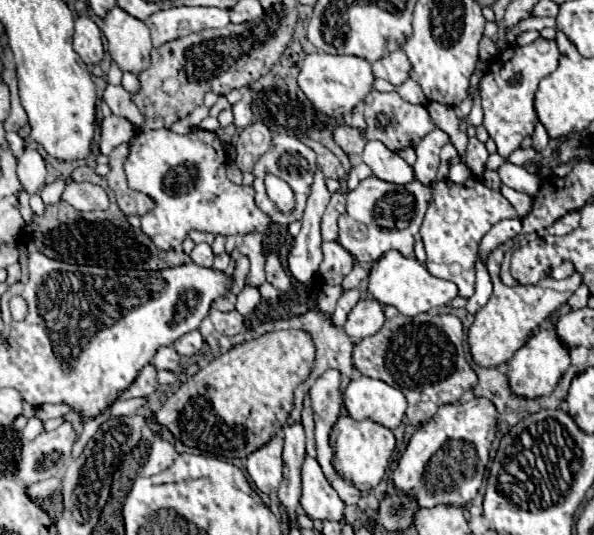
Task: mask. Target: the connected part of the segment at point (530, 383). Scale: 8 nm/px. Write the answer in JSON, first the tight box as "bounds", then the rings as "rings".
{"bounds":[507,330,569,398],"rings":[[[541,330],[539,334],[531,336],[523,348],[519,348],[511,360],[507,362],[507,380],[511,386],[511,394],[519,398],[537,398],[547,396],[555,390],[561,376],[569,368],[569,350],[563,346],[559,336],[553,330]]]}

